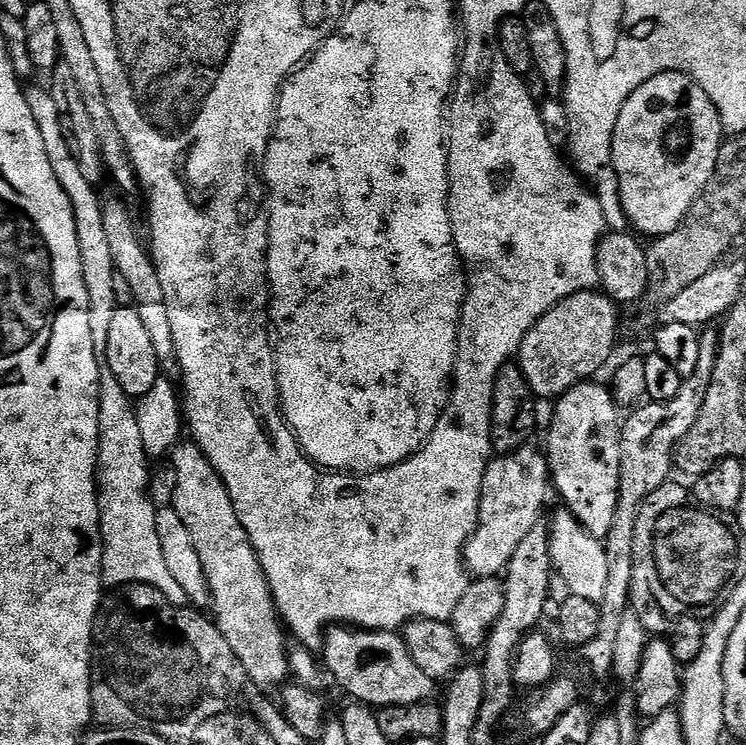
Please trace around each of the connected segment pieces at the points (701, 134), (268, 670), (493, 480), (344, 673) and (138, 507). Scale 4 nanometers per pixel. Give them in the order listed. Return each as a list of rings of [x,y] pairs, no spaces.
[[[663,72],[654,78],[650,78],[642,86],[638,86],[638,90],[634,90],[634,94],[630,94],[630,98],[626,98],[626,102],[619,105],[616,113],[616,125],[612,131],[612,165],[618,178],[620,205],[624,211],[625,221],[629,225],[632,223],[637,228],[637,230],[635,229],[637,233],[645,232],[648,238],[665,236],[674,231],[675,228],[679,228],[683,220],[688,217],[690,206],[698,198],[698,194],[704,189],[706,182],[710,182],[710,178],[714,174],[716,164],[718,163],[720,146],[724,143],[725,139],[726,133],[714,102],[710,102],[706,90],[702,90],[702,86],[698,86],[698,82],[694,82],[686,74],[682,74],[681,72]]]
[[[181,442],[172,449],[172,472],[176,475],[176,489],[172,492],[171,507],[190,530],[194,550],[202,560],[202,570],[212,591],[211,605],[216,608],[214,619],[222,630],[230,650],[242,662],[249,681],[256,684],[280,686],[289,679],[289,645],[284,645],[286,628],[278,615],[276,599],[268,585],[268,577],[260,569],[254,546],[234,510],[234,502],[218,475],[212,461],[195,442]]]
[[[533,446],[519,448],[517,452],[497,455],[488,461],[488,469],[482,478],[480,491],[480,523],[476,525],[472,536],[464,546],[464,566],[473,577],[486,576],[499,577],[507,569],[510,558],[514,558],[514,550],[518,550],[522,538],[534,530],[534,526],[541,523],[544,512],[544,503],[548,500],[550,492],[550,473],[548,458],[543,451]]]
[[[340,626],[327,633],[322,649],[322,664],[336,684],[344,692],[349,692],[353,701],[368,705],[373,710],[390,706],[414,706],[435,701],[437,681],[431,680],[422,669],[410,658],[403,635],[394,632],[370,632],[351,626]]]
[[[107,366],[100,369],[100,463],[102,476],[108,479],[112,488],[101,487],[100,498],[100,533],[104,539],[104,557],[102,558],[102,574],[105,585],[123,586],[126,584],[149,584],[159,592],[183,597],[184,591],[178,582],[174,582],[174,574],[166,570],[166,558],[162,554],[162,542],[158,542],[158,526],[154,504],[144,500],[148,496],[148,464],[150,458],[142,446],[142,433],[138,431],[138,418],[133,401],[118,386],[118,378],[110,374]]]

